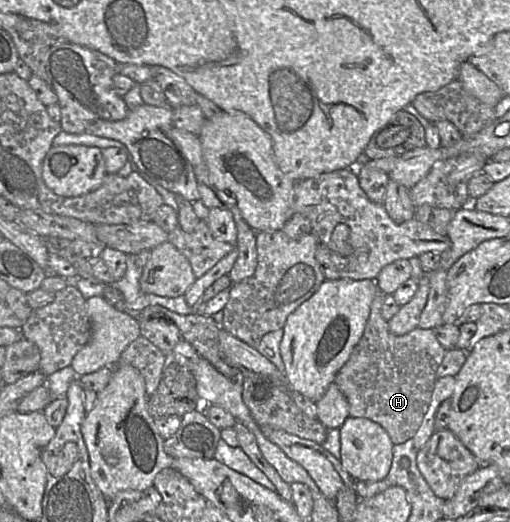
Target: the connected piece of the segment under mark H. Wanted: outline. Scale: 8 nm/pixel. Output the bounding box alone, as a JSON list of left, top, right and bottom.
[333,293,447,444]

